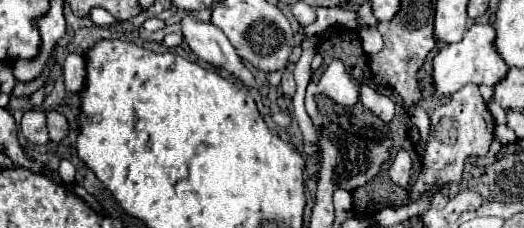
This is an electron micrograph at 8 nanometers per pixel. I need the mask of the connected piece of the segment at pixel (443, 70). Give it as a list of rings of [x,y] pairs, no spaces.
[[[473,24],[461,42],[449,44],[443,48],[435,60],[433,60],[433,78],[435,78],[435,90],[439,96],[447,96],[457,92],[461,86],[473,82],[473,84],[487,84],[495,86],[503,76],[507,76],[507,64],[503,64],[503,58],[499,52],[495,52],[495,28],[491,24]]]

